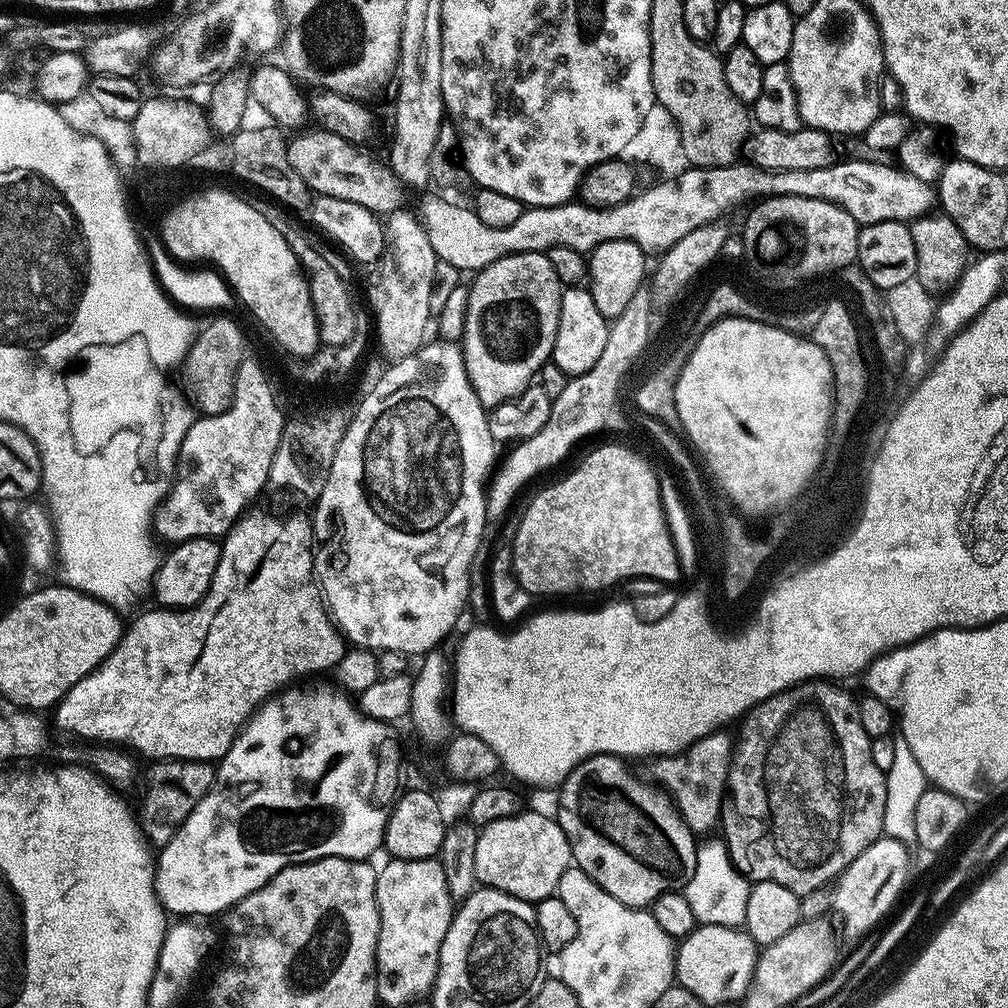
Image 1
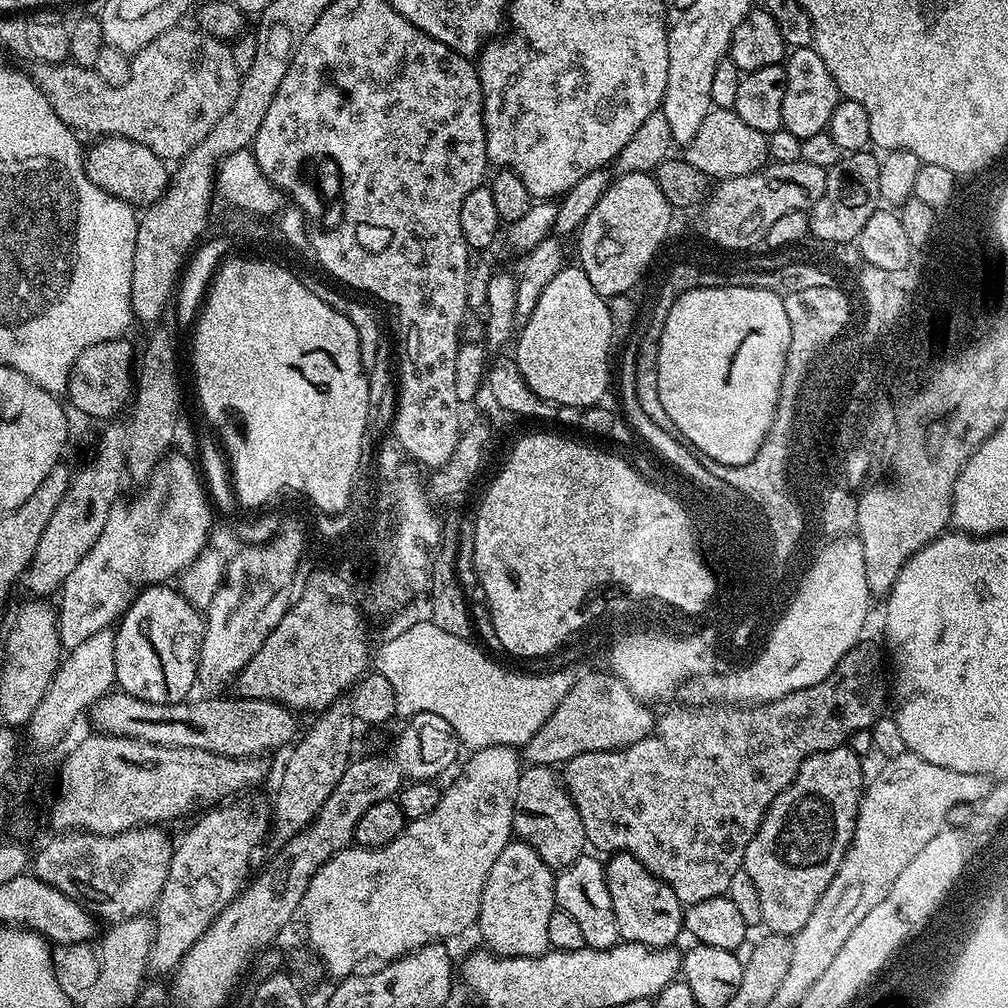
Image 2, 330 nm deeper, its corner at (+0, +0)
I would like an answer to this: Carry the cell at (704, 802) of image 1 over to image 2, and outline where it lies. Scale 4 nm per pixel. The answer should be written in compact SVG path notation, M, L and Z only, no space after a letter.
M861 642L856 644L850 649L847 654L842 657L838 662L838 666L835 670L829 674L822 682L818 682L814 686L806 686L806 690L794 690L794 694L786 694L786 698L778 698L777 700L771 700L765 704L750 704L747 706L692 706L696 708L676 708L673 712L668 712L664 717L662 715L655 721L655 728L652 731L651 736L642 738L640 742L636 742L633 745L626 746L625 748L618 749L613 752L590 752L578 754L574 758L570 758L568 763L563 765L562 779L565 788L567 788L570 798L574 802L574 806L580 811L580 817L582 818L582 826L584 827L584 838L589 845L592 844L597 848L597 853L604 852L603 854L615 854L618 852L628 852L634 858L638 858L638 862L642 862L642 866L646 866L646 870L650 870L657 878L662 881L663 884L668 884L670 890L674 890L674 894L678 894L680 903L687 906L689 904L697 904L698 902L706 902L706 898L714 898L715 896L725 895L730 886L730 878L734 878L734 874L738 874L742 871L744 866L744 855L746 854L746 846L750 846L750 842L754 838L754 834L758 830L758 826L762 822L762 818L766 814L766 810L774 802L774 798L778 798L778 794L782 794L782 790L786 790L786 786L790 786L792 779L798 774L798 770L802 766L802 762L808 756L814 754L823 753L831 748L838 748L847 745L848 739L853 736L858 730L869 730L872 727L872 723L879 718L885 711L884 708L884 664L886 668L886 660L880 657L880 652L872 644L867 642Z

